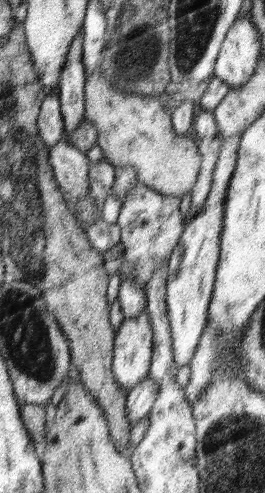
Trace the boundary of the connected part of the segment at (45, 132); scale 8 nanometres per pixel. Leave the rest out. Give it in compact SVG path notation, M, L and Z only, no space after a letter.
M51 92L42 100L37 126L41 141L48 150L64 139L64 121L60 112L60 99L57 93Z

